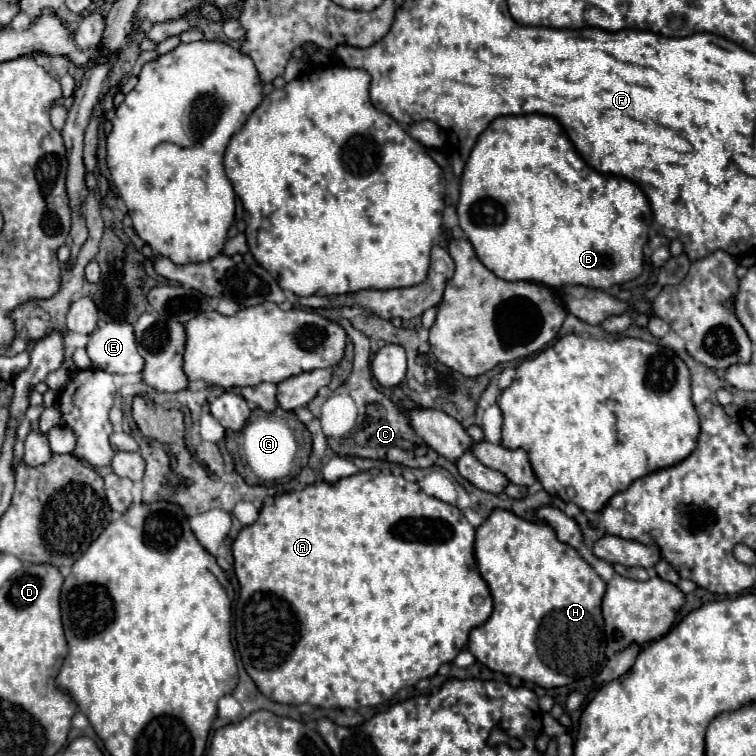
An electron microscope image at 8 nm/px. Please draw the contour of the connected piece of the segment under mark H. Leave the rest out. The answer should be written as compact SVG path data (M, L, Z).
M494 509L486 523L476 529L474 553L478 571L482 579L488 581L494 599L490 619L482 627L472 629L468 641L468 651L482 665L504 675L518 675L520 679L532 681L544 689L570 685L604 667L606 647L602 645L604 619L600 605L606 583L572 547L556 539L556 533L548 523L532 523L512 511Z

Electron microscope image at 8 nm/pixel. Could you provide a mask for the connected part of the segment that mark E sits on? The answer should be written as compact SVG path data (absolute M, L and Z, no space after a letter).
M106 323L90 333L86 345L96 369L108 373L140 373L144 359L138 355L134 327L128 323Z

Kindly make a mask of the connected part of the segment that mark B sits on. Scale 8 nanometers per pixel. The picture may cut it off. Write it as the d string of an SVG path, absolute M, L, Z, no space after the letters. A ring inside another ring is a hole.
M546 115L498 117L480 133L480 137L478 137L478 141L476 141L472 153L470 153L470 159L466 161L464 173L462 173L460 199L458 199L456 213L458 213L458 219L460 219L460 229L466 233L466 237L474 245L480 261L492 273L500 275L500 279L534 281L534 283L548 285L552 289L558 289L558 287L564 287L564 285L584 285L584 287L606 291L612 285L620 285L620 283L636 279L642 273L642 261L644 261L642 249L648 243L648 227L652 223L652 209L650 209L650 203L648 203L646 195L640 191L640 187L636 187L632 181L628 181L624 177L614 177L614 175L606 177L602 173L594 171L576 153L574 145L570 143L570 139L568 139L566 131L560 127L560 123L552 117L546 117Z

